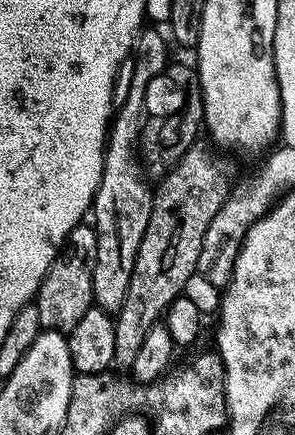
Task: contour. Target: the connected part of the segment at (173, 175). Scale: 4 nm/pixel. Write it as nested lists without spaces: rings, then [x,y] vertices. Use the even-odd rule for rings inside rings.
[[[202,145],[190,146],[180,161],[161,175],[159,182],[162,183],[154,190],[152,216],[148,216],[148,228],[144,228],[144,240],[140,240],[140,248],[136,252],[128,293],[114,318],[115,367],[128,368],[132,365],[149,329],[159,325],[166,309],[177,298],[183,297],[188,278],[196,273],[204,234],[230,194],[232,179],[229,164],[218,155],[221,153],[213,145]]]

